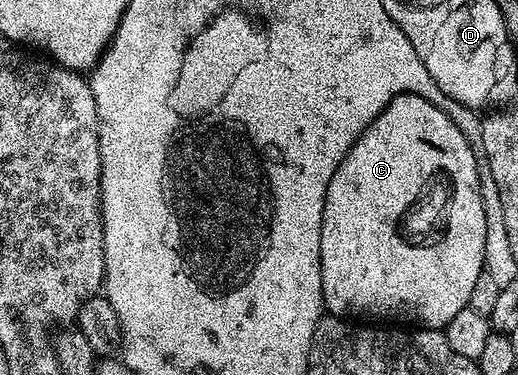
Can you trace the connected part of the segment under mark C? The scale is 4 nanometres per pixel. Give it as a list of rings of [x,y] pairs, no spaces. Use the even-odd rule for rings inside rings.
[[[402,93],[384,106],[377,115],[377,119],[373,119],[369,123],[369,127],[363,130],[363,134],[359,136],[357,143],[353,143],[353,147],[345,155],[345,159],[339,162],[337,171],[331,172],[331,178],[329,179],[329,187],[325,195],[325,211],[321,219],[321,291],[323,292],[323,303],[326,312],[330,316],[344,319],[367,319],[363,317],[372,317],[375,320],[372,322],[375,323],[402,323],[407,327],[445,330],[450,320],[459,311],[470,306],[473,283],[477,283],[479,276],[484,273],[485,227],[489,224],[489,217],[487,217],[486,207],[483,206],[483,193],[479,190],[481,188],[481,182],[478,178],[480,168],[481,161],[477,156],[476,146],[468,145],[465,135],[461,135],[457,123],[453,123],[449,119],[449,115],[445,115],[429,99],[425,99],[421,95]],[[441,167],[446,167],[449,179],[455,181],[456,213],[453,214],[453,231],[449,235],[447,245],[441,247],[439,251],[407,251],[404,245],[399,242],[399,237],[393,235],[393,229],[390,227],[395,218],[395,211],[400,210],[402,205],[407,205],[407,200],[415,194],[415,189],[419,189],[423,185],[424,175],[436,172]]]

